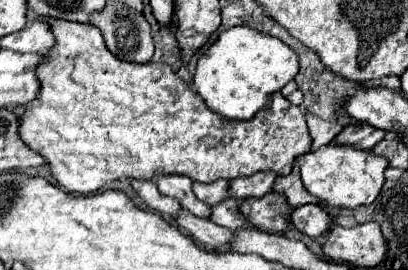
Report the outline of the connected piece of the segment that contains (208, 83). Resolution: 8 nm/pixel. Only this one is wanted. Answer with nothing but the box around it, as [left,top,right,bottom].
[192,26,300,118]

